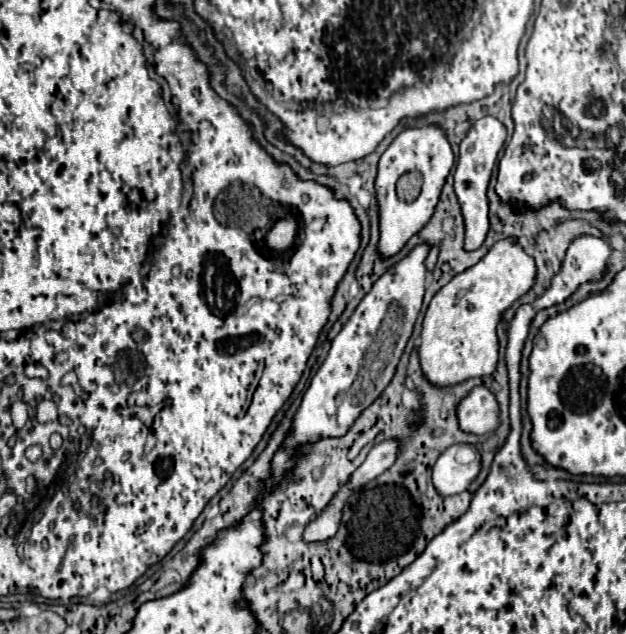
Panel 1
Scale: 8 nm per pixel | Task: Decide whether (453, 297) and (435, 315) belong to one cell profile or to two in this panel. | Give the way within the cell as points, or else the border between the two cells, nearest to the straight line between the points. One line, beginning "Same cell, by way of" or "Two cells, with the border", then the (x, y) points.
Same cell, by way of (444, 310)

